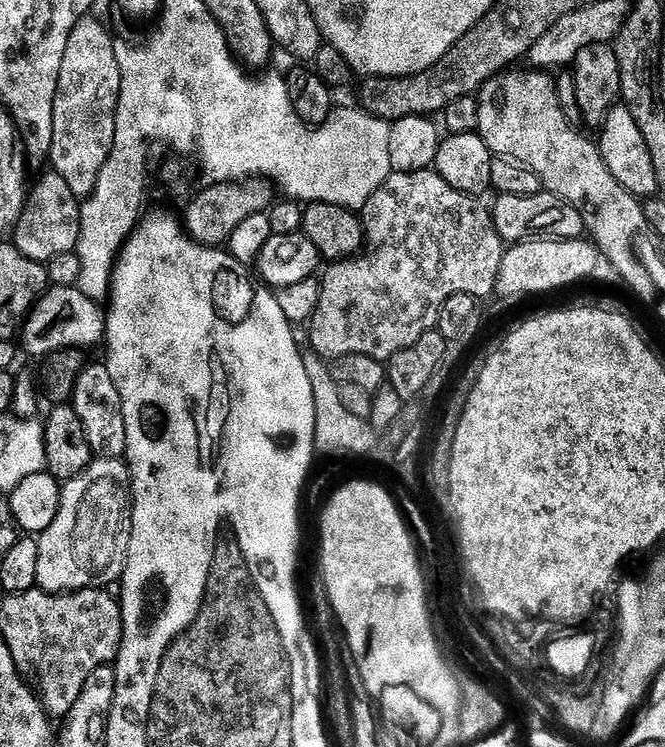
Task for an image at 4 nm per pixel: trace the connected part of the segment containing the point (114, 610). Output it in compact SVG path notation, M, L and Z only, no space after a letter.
M98 588L63 594L44 592L44 688L38 695L49 717L67 718L74 702L78 702L78 694L82 694L82 686L86 686L86 678L90 678L94 670L111 665L120 655L124 641L124 615L119 599L108 592L111 591Z

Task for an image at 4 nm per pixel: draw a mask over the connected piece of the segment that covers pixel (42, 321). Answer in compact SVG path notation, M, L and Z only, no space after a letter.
M63 286L64 288L49 287L48 291L41 296L39 303L32 310L22 329L22 344L32 352L44 352L51 354L64 349L75 349L77 345L81 349L92 348L95 344L103 345L106 340L106 312L97 301L85 296L76 286Z

